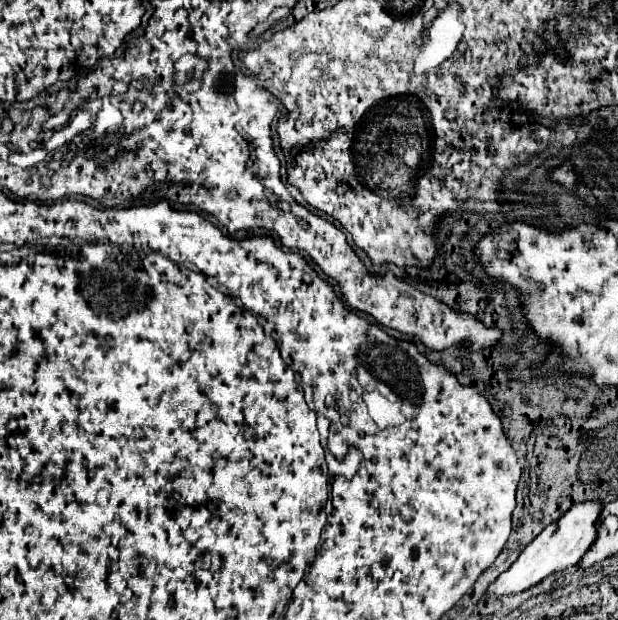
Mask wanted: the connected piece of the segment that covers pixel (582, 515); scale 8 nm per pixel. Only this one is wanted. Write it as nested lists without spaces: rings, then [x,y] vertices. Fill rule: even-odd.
[[[584,501],[584,503],[574,503],[570,511],[566,511],[558,521],[550,523],[548,527],[542,529],[542,533],[528,543],[528,547],[520,553],[520,557],[512,563],[508,571],[498,575],[498,579],[488,587],[488,593],[494,595],[508,595],[508,593],[520,593],[530,589],[532,585],[540,583],[544,577],[562,571],[566,567],[576,565],[584,553],[590,549],[596,537],[596,521],[602,511],[600,501]]]

